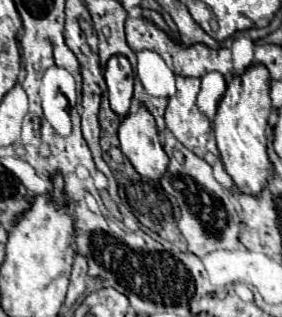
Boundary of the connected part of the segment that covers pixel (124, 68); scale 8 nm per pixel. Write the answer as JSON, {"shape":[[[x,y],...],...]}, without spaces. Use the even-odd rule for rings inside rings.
{"shape":[[[112,56],[106,70],[104,78],[108,84],[108,100],[110,108],[120,116],[128,116],[130,102],[132,102],[132,86],[134,86],[134,72],[124,56]]]}

